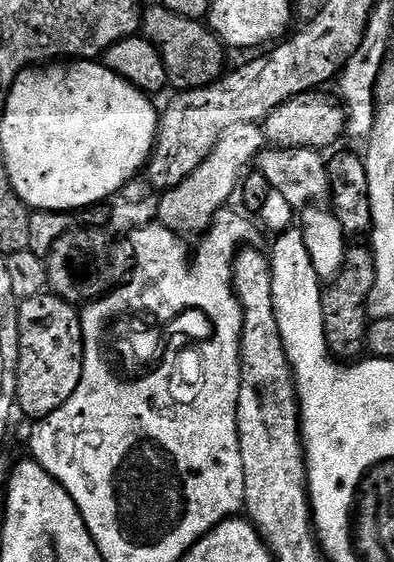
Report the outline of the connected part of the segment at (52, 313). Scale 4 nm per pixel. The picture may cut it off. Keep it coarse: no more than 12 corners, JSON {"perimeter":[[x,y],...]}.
{"perimeter":[[17,307],[16,409],[51,416],[79,388],[78,307]]}

